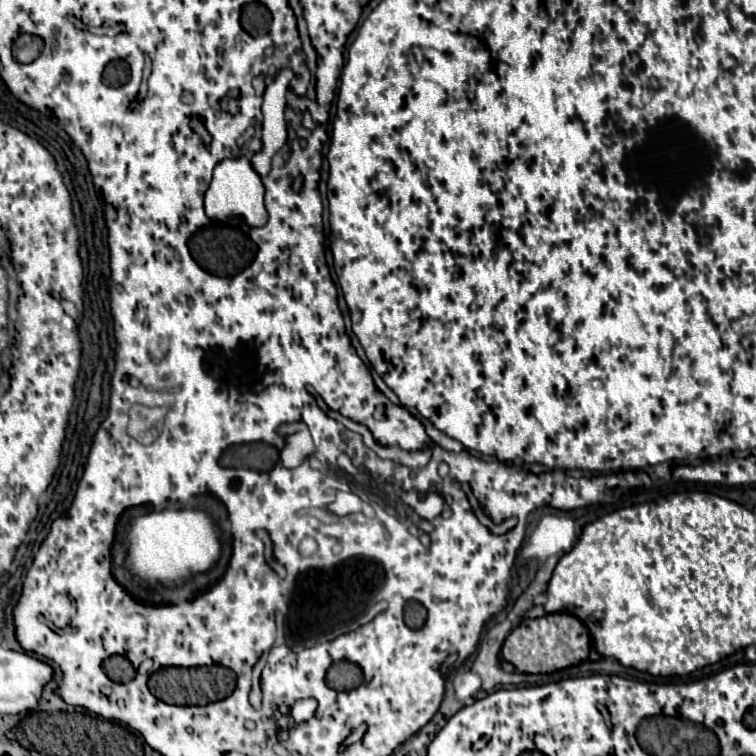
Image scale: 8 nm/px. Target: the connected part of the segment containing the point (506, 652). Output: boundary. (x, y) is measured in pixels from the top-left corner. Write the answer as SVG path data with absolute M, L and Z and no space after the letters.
M546 614L542 618L526 618L510 632L502 646L502 656L526 674L548 674L568 666L576 666L588 658L592 638L584 622L572 614Z

